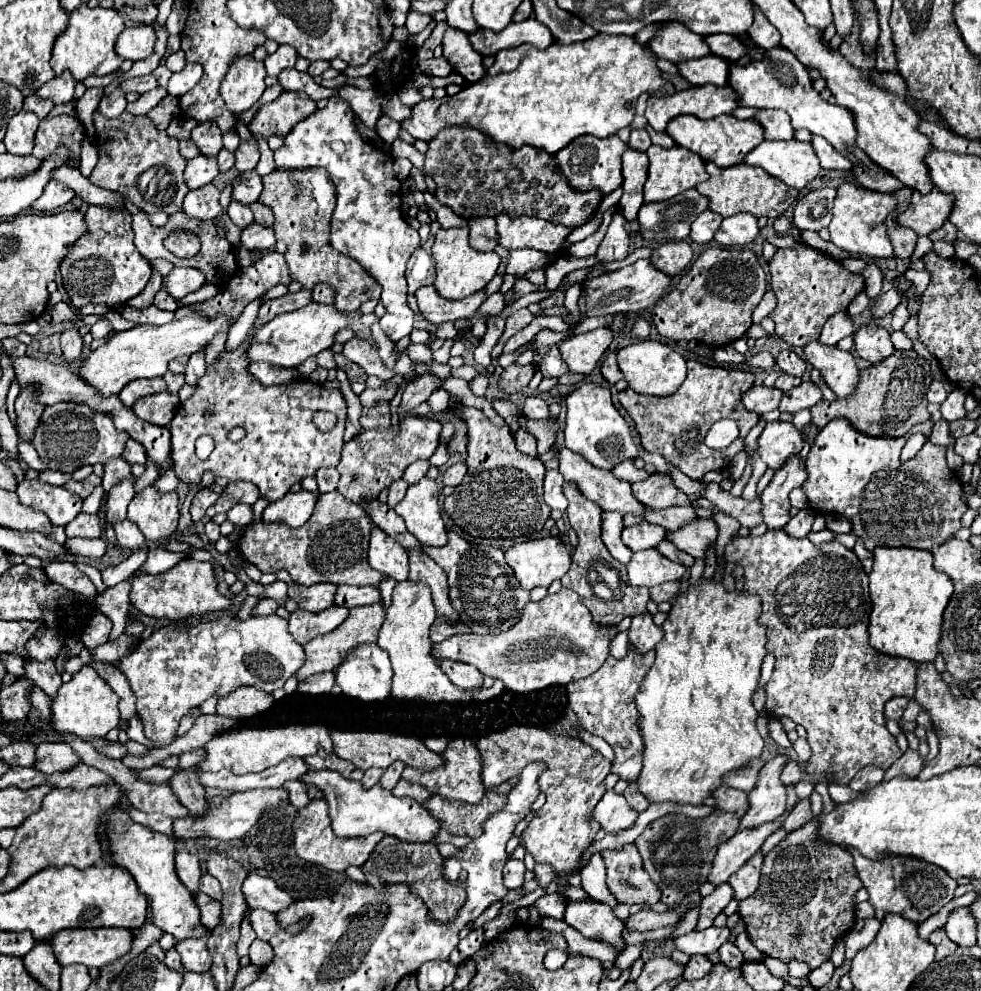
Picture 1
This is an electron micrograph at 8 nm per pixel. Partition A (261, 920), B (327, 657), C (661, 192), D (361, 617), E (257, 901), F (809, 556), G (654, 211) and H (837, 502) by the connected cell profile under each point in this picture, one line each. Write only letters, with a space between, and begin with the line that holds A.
A
B D
C
E
F
G
H

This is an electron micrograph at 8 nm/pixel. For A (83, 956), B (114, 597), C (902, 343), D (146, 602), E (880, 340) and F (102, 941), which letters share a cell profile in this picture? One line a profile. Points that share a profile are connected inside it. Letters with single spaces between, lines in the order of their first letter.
A F
B
C
D
E

